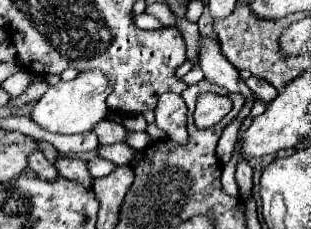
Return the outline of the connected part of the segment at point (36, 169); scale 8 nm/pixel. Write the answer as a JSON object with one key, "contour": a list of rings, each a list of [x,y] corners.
{"contour":[[[34,152],[32,156],[30,156],[30,168],[32,168],[32,172],[40,178],[40,180],[46,180],[46,182],[50,182],[50,180],[56,180],[60,174],[58,174],[58,170],[56,170],[56,166],[54,164],[50,164],[46,158],[44,158],[44,154],[42,152]]]}

